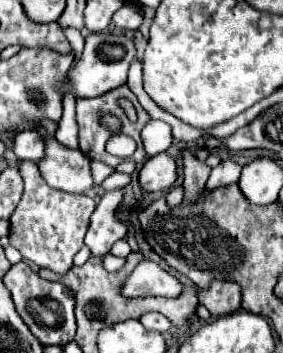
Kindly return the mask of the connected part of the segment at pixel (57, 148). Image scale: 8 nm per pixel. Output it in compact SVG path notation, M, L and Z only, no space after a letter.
M42 136L42 140L46 150L44 158L38 160L38 168L46 184L72 194L88 192L94 186L90 158L80 150L66 148L52 136Z

